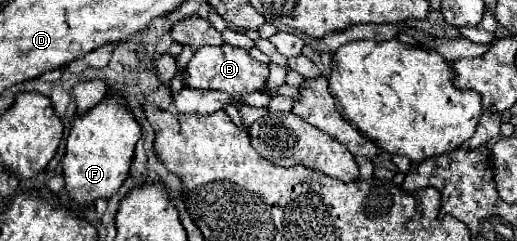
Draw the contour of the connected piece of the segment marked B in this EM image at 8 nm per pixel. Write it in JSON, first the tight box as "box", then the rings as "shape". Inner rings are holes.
{"box":[186,44,268,96],"shape":[[[230,44],[222,46],[204,46],[198,48],[192,60],[186,66],[186,84],[198,90],[222,90],[230,96],[246,96],[252,92],[264,90],[264,80],[268,76],[268,68],[262,62],[256,62],[246,50],[234,48]]]}

